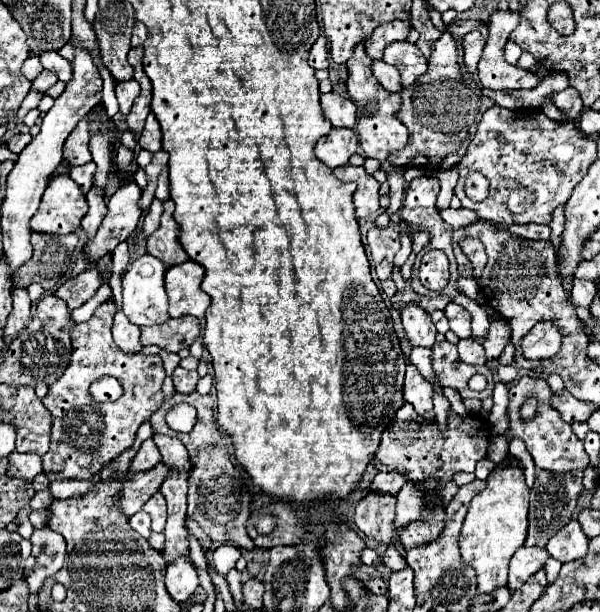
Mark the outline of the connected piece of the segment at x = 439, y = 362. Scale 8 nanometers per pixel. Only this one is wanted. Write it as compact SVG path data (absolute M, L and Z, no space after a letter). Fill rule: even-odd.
M441 341L441 343L435 343L433 349L431 349L431 361L433 361L433 369L439 377L439 383L441 387L453 387L459 391L459 395L465 399L465 397L477 397L477 399L485 399L485 397L491 397L493 395L493 373L485 365L467 365L459 359L457 355L457 347L451 345L449 341ZM476 373L485 375L487 379L487 387L483 391L471 391L467 387L467 381L473 377Z

